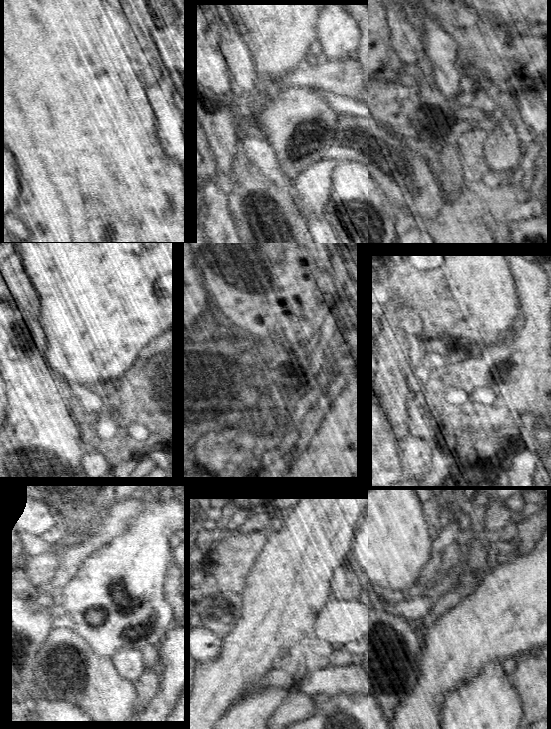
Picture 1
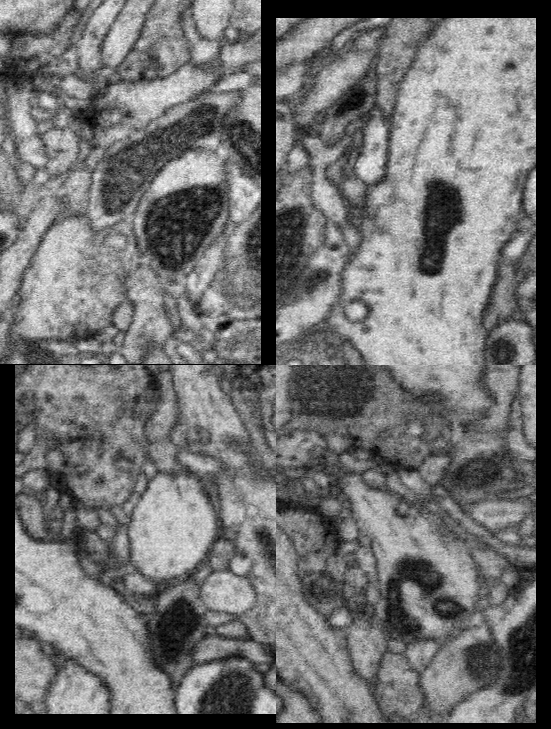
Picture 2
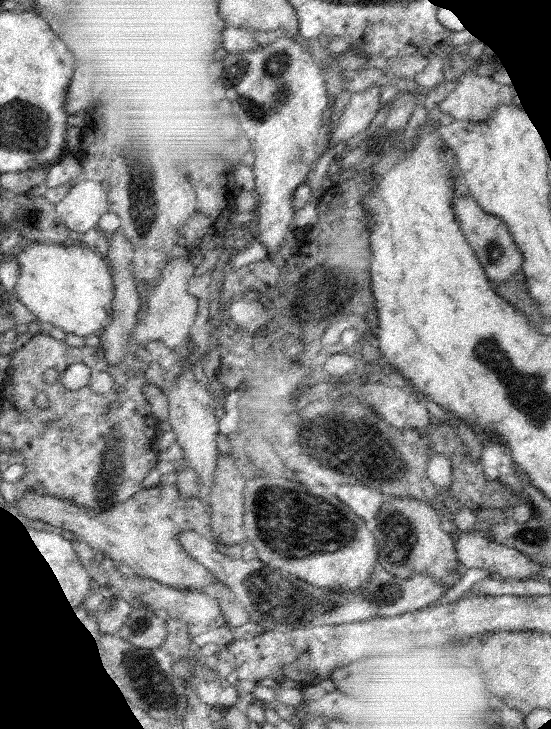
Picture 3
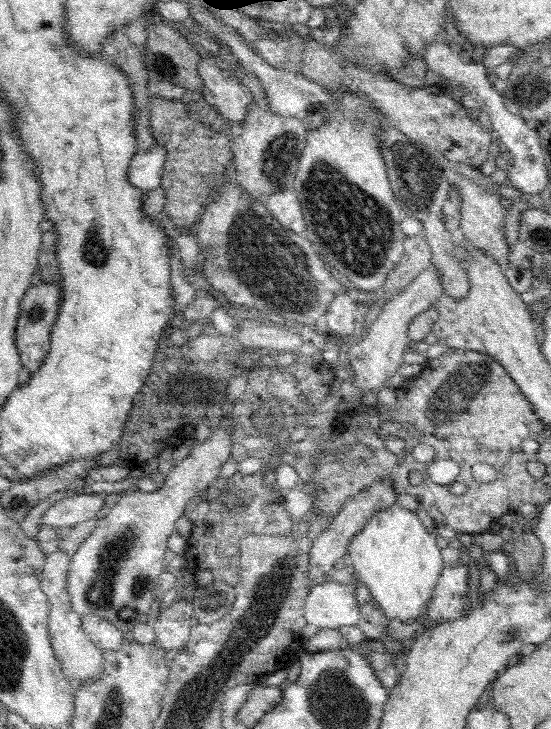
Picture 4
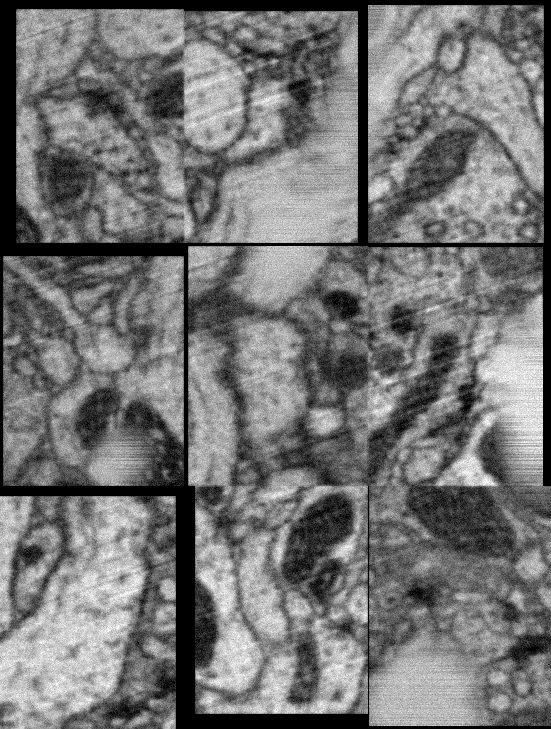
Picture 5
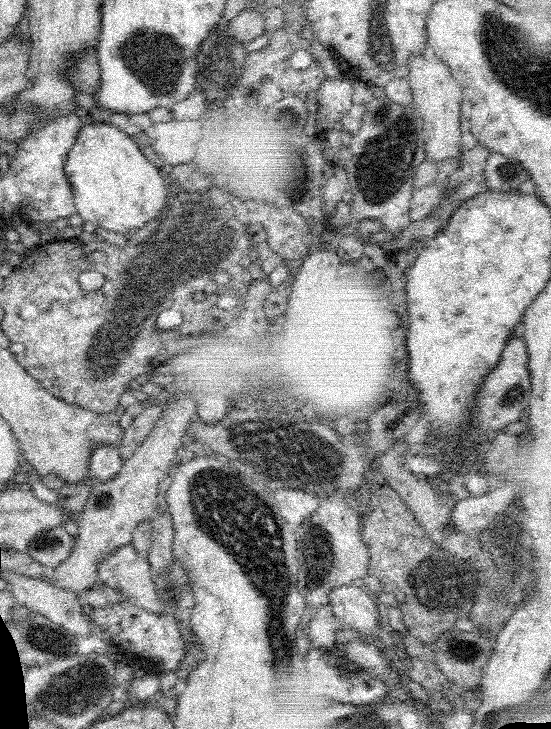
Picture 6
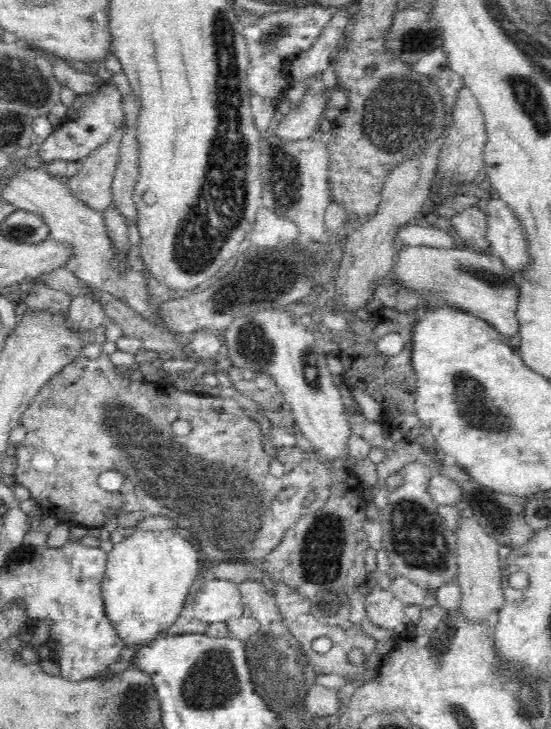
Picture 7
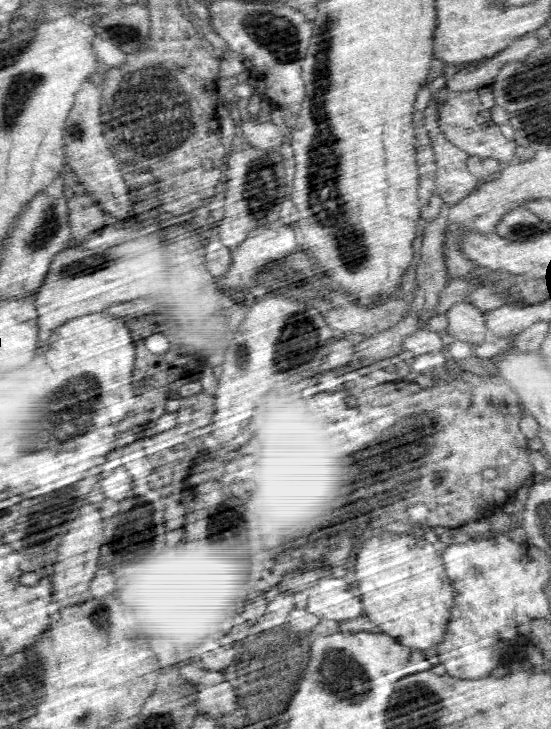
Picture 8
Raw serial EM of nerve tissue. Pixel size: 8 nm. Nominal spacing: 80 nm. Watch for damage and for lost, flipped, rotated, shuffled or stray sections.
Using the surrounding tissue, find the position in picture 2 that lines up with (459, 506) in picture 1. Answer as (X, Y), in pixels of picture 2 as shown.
(100, 487)

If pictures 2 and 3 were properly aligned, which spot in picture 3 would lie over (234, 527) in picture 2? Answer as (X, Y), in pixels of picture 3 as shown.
(125, 255)

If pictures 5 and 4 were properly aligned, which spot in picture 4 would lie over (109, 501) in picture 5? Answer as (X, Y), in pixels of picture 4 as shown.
(117, 249)

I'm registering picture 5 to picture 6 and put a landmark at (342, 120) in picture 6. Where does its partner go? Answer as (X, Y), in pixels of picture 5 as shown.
(359, 576)

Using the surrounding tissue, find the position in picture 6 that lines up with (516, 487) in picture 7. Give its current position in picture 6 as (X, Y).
(489, 198)

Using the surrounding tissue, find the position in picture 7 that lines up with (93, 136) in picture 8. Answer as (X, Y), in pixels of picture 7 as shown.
(457, 136)

